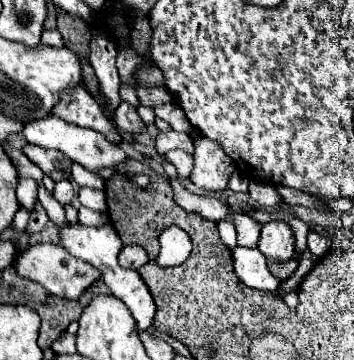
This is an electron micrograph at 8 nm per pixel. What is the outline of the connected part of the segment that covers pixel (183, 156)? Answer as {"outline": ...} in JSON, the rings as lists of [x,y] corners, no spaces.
{"outline":[[[176,149],[176,151],[168,151],[166,157],[170,159],[170,163],[176,167],[176,171],[178,171],[180,175],[190,177],[190,173],[192,173],[192,169],[194,169],[194,159],[192,159],[192,155],[188,155],[186,151]]]}

